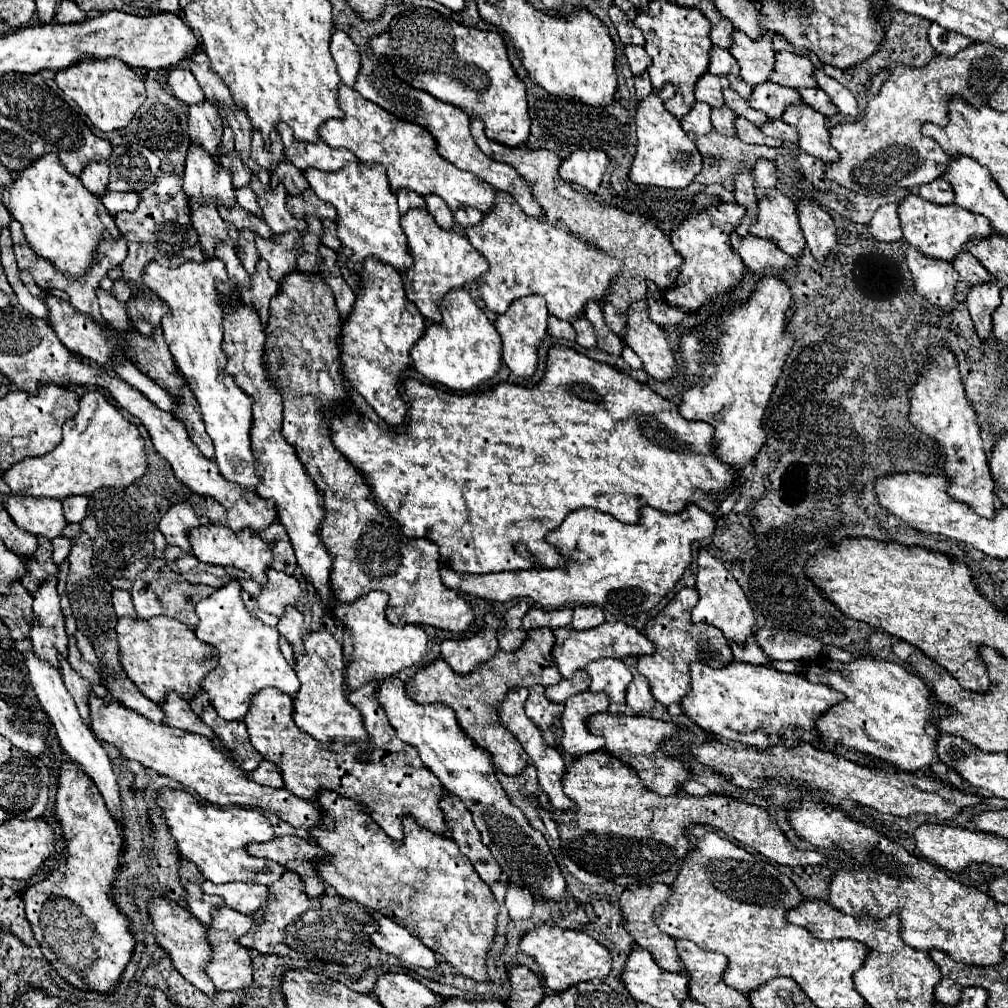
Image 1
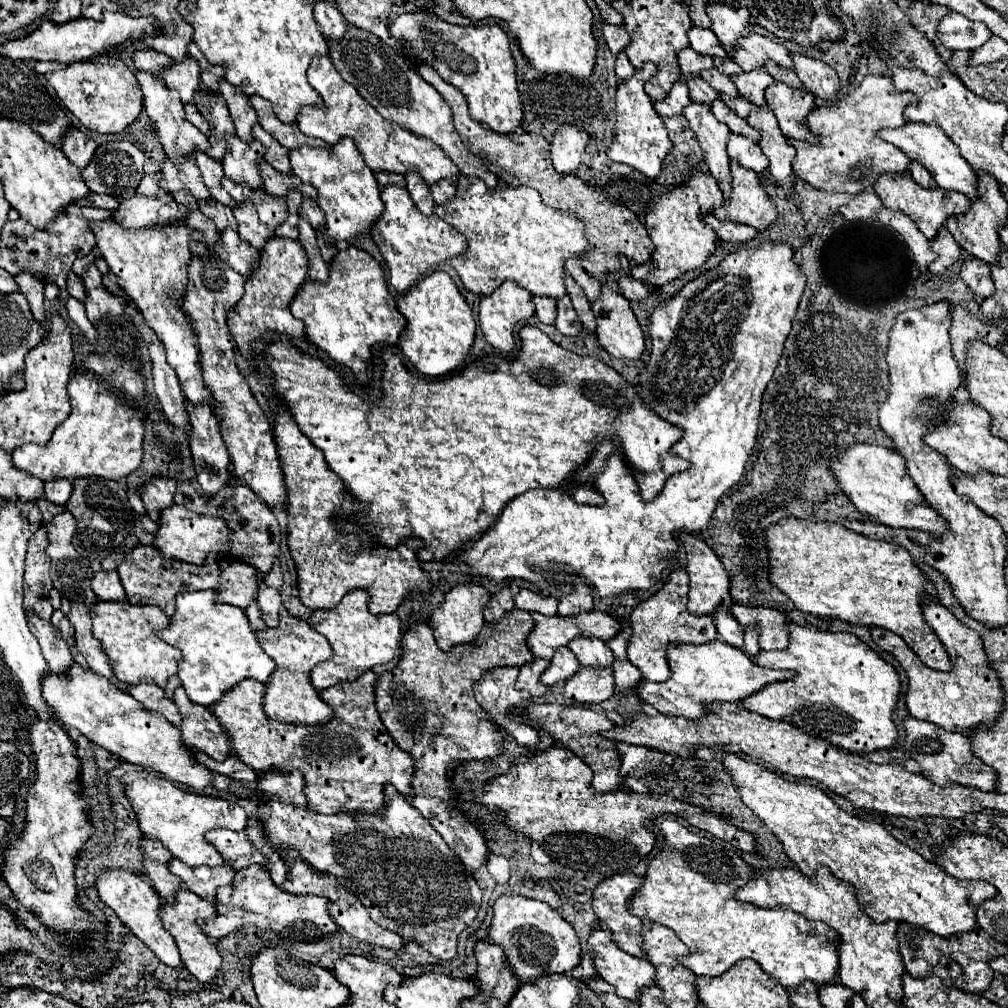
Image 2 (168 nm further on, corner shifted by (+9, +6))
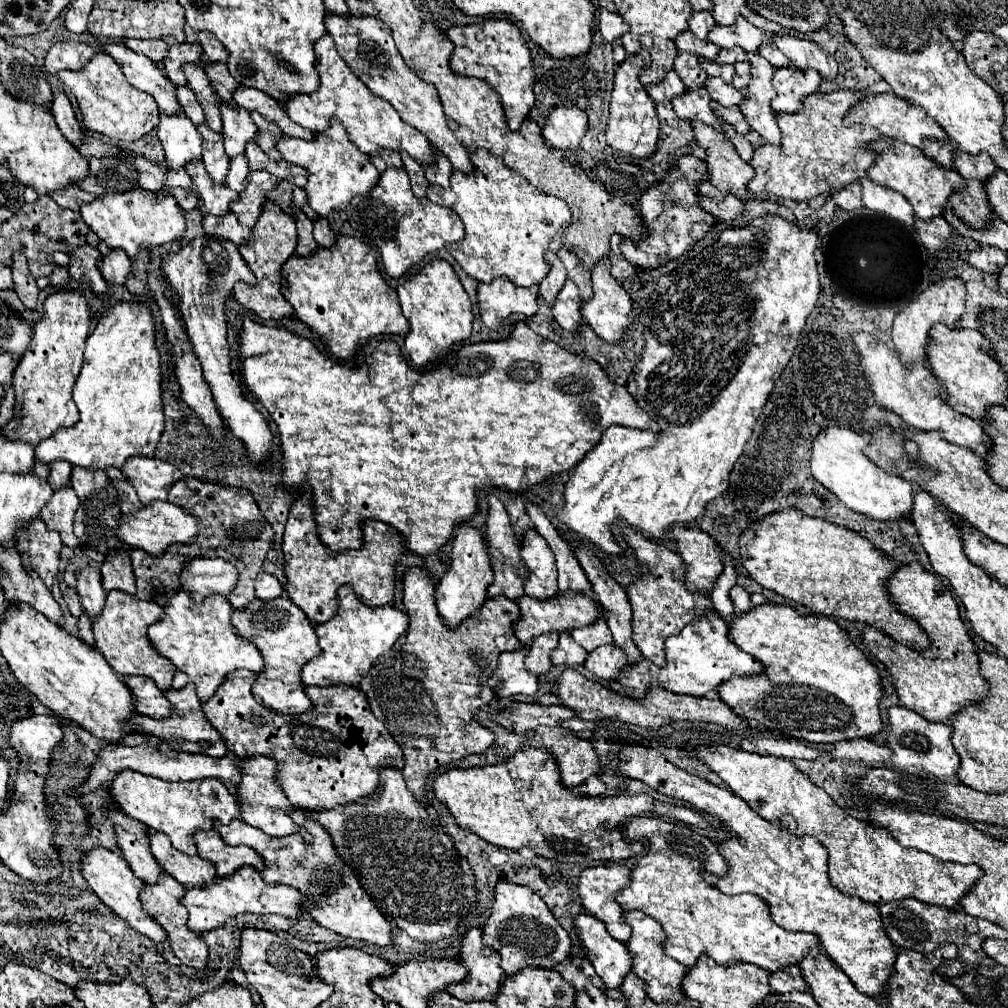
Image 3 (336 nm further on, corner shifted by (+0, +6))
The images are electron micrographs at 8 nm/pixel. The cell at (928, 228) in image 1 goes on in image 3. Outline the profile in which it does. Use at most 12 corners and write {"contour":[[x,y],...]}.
{"contour":[[899,140],[879,152],[867,178],[903,194],[925,222],[941,216],[959,172]]}

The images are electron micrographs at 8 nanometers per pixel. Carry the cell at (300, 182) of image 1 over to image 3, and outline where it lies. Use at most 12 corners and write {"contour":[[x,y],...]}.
{"contour":[[259,112],[251,118],[259,126],[259,146],[273,158],[283,156],[277,142],[283,132],[277,124],[269,124]]}

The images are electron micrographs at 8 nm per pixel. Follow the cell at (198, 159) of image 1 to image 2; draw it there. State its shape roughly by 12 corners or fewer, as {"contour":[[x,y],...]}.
{"contour":[[136,70],[144,110],[170,160],[206,152],[178,92]]}

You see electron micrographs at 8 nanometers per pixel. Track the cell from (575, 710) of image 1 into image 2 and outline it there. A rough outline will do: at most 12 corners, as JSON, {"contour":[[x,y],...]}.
{"contour":[[578,668],[564,686],[568,702],[604,702],[614,672]]}

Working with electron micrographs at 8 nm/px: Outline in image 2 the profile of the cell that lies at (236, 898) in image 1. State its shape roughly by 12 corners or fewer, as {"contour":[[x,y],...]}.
{"contour":[[178,858],[168,868],[186,888],[212,900],[234,880],[230,866],[190,868]]}

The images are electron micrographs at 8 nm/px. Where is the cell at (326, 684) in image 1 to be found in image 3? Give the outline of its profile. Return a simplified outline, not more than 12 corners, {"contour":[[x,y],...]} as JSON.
{"contour":[[287,596],[235,610],[265,658],[253,688],[283,716],[309,712],[301,670],[321,654]]}

